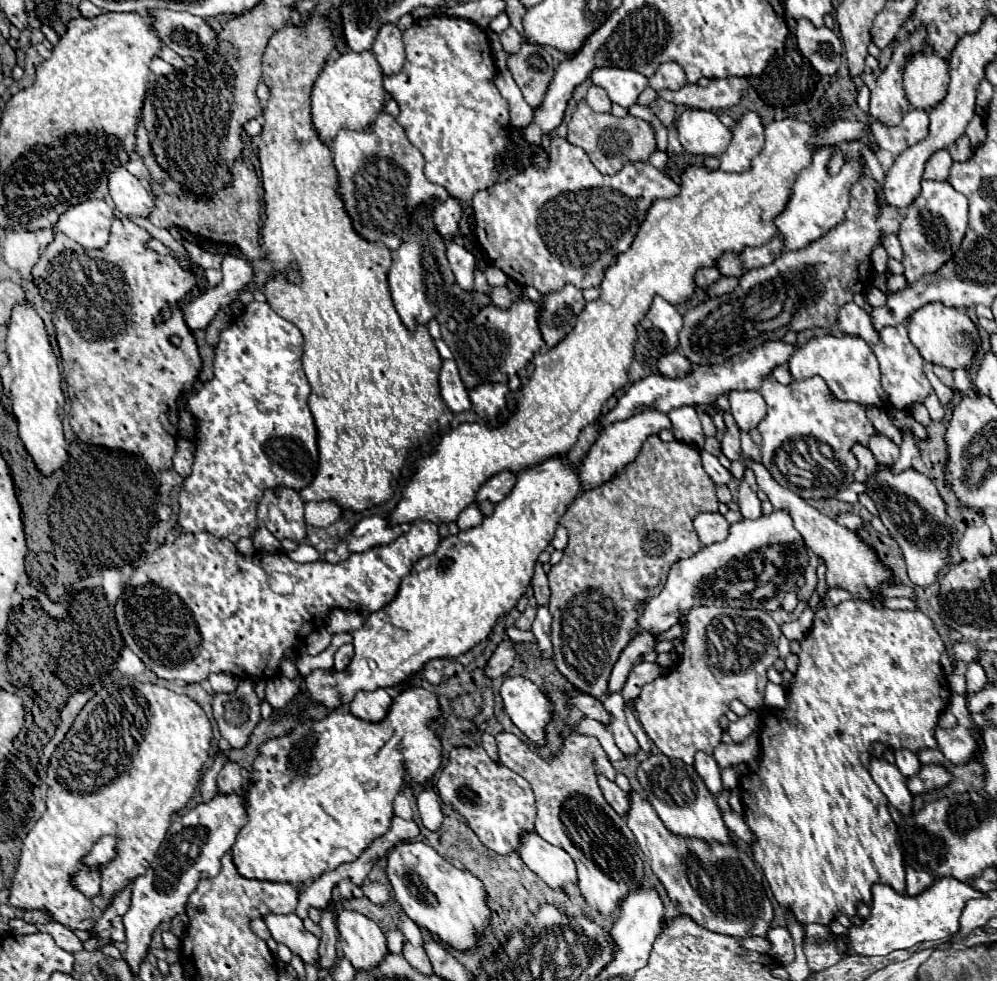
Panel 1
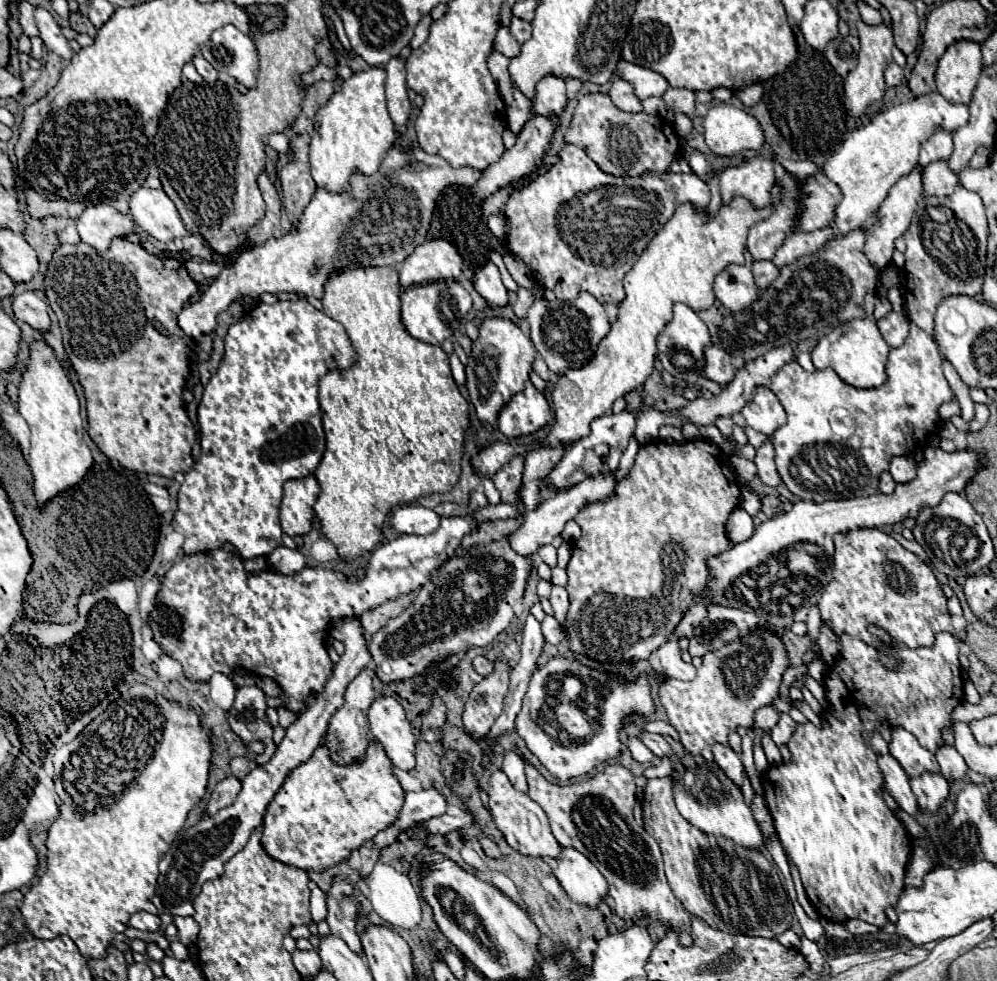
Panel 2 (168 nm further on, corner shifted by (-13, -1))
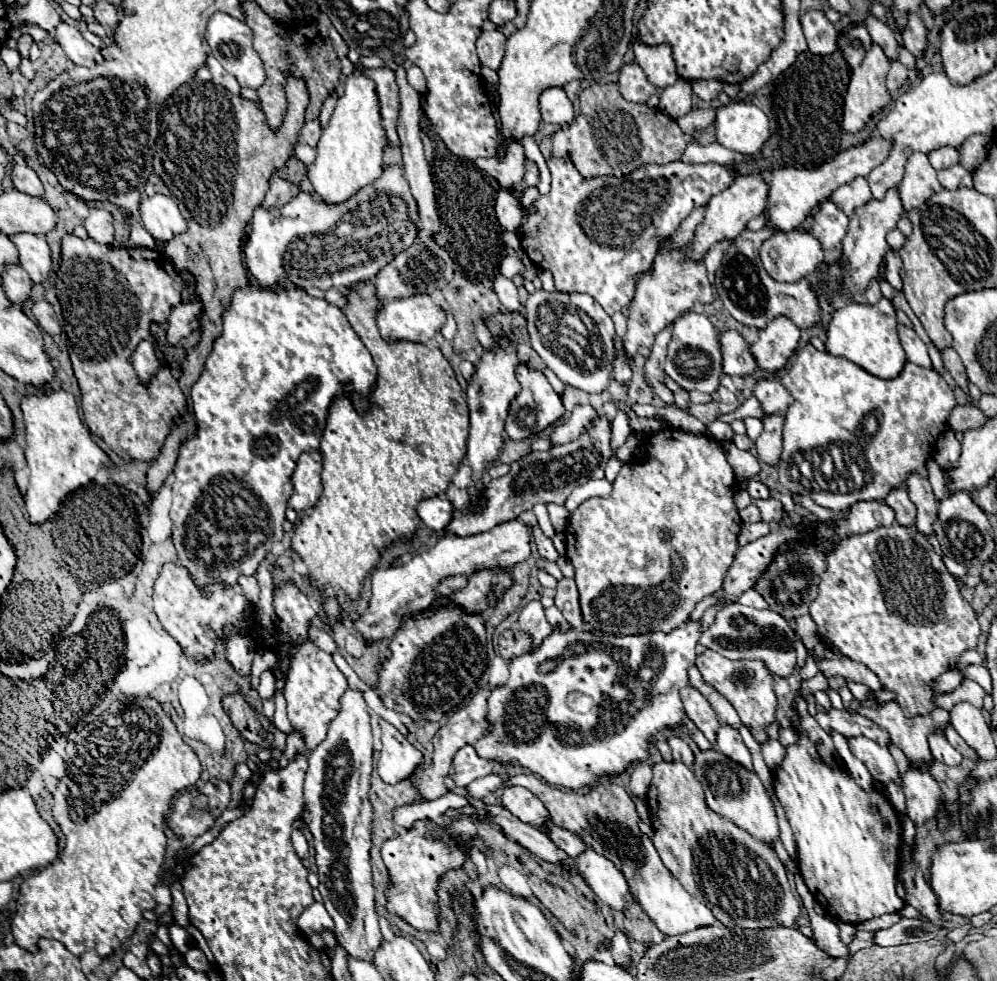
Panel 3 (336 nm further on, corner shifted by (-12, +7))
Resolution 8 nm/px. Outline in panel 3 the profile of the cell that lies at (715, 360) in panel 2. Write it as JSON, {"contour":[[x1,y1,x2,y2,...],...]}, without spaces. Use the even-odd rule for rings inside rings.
{"contour":[[726,330,720,334,720,346,722,346,722,370,728,376,750,376,758,368,748,344,744,338,734,332]]}

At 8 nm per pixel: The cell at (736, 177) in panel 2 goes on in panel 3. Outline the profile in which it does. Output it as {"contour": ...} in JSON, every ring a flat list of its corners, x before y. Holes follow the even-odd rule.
{"contour":[[762,174,736,176,734,182,726,190,722,190,720,194,714,194,710,198,710,202,706,204,706,216,704,216,702,224,696,228,696,236,690,242,688,256,694,260,704,258,704,254,710,250,710,246,714,242,724,240,724,238,736,238,746,228,748,220,752,220,764,212,766,198,768,198,768,184]]}

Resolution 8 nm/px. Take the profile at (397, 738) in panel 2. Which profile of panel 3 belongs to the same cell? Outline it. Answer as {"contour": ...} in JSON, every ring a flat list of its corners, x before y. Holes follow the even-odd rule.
{"contour":[[380,718,380,728,382,754,378,760,378,774,386,784,396,784,416,770,422,762,422,754,384,718]]}

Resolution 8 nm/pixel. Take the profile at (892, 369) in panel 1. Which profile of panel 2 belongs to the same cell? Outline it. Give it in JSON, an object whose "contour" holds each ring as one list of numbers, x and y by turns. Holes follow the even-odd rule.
{"contour":[[909,324,909,336,905,344,889,352,889,378,879,388,857,390,855,386,841,382,835,370,805,372,795,360,783,366,773,376,769,388,783,404,787,412,787,424,777,428,771,440,775,446,777,470,789,492,813,502,845,498,841,492,811,492,793,480,789,472,789,458,799,454,799,450,809,444,843,444,851,448,857,460,857,476,853,476,855,482,851,488,847,488,847,494,869,496,879,492,879,474,889,470,891,458,911,454,919,448,917,434,935,434,937,424,941,426,939,406,953,398,953,392,943,376,941,362,943,358,935,340,919,326]]}

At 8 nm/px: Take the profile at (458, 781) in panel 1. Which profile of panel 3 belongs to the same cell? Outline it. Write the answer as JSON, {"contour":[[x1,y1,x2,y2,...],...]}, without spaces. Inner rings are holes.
{"contour":[[550,820,544,822,544,828,546,828,546,836,548,836,560,850,564,850,564,852,566,852,568,856,572,856,572,858,586,848,582,842,576,840,576,836,574,836,572,832,554,826]]}

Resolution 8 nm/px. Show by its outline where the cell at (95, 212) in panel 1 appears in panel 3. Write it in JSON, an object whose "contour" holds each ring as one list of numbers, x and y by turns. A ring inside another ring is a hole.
{"contour":[[90,208,90,216,84,222,88,236,98,244,112,244,114,242,114,218,108,210]]}

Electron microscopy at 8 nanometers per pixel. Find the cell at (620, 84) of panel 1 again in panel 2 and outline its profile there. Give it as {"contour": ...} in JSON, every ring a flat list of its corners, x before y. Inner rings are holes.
{"contour":[[625,60,617,64,617,74,635,86,639,100,645,100,649,96,663,96,663,92,669,88,669,82,655,70,645,70,643,66]]}

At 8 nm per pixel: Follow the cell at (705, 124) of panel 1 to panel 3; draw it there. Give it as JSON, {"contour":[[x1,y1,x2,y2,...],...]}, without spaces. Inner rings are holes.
{"contour":[[734,100,716,108,716,140,740,154,756,154,770,136,768,116,754,104]]}

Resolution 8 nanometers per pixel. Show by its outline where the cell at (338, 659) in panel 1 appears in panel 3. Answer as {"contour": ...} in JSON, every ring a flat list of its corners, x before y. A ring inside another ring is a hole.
{"contour":[[348,688,340,698,340,712,328,728,326,740,320,742,308,756,308,772,304,784,304,818,308,818,308,830,314,836,316,848,316,864,320,878,320,894,324,898,324,906,334,920,334,934,338,944,346,948,348,954,360,960,372,960,374,950,382,942,382,934,378,928,378,914,374,908,374,886,370,872,370,826,372,826,372,804,368,800,370,790,370,774,372,774,372,730,370,730,370,714,360,690]]}

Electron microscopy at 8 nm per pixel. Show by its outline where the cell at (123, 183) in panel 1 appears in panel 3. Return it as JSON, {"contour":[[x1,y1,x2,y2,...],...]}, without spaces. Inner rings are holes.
{"contour":[[144,196,140,202,140,214,144,228,160,242,168,242,176,234,182,234,186,230,186,222,180,214,180,208,170,196]]}

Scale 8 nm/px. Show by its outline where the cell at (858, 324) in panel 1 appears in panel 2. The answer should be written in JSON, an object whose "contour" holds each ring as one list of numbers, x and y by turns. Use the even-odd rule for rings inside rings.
{"contour":[[889,312,883,320,877,320,877,326,891,348,901,346,909,334,909,320,905,314,899,312]]}

